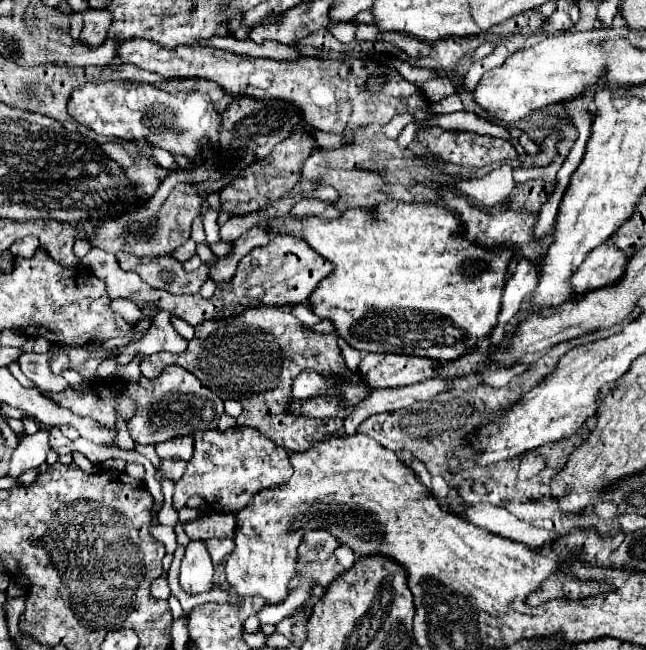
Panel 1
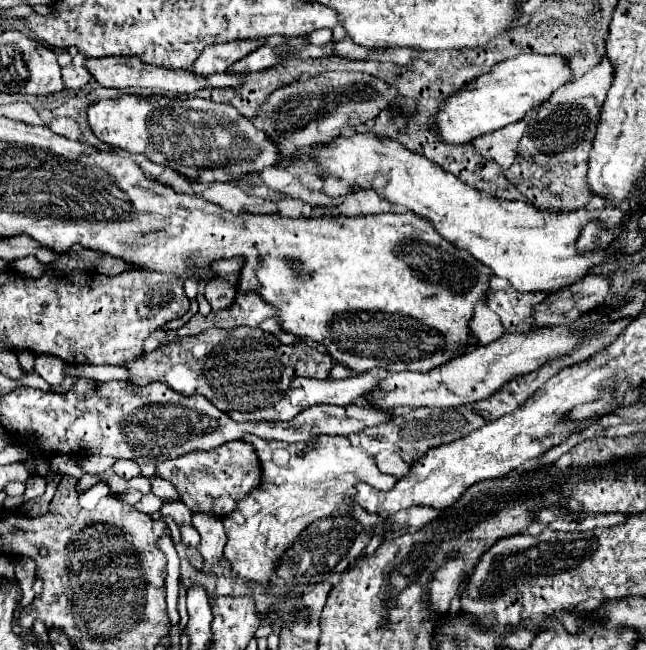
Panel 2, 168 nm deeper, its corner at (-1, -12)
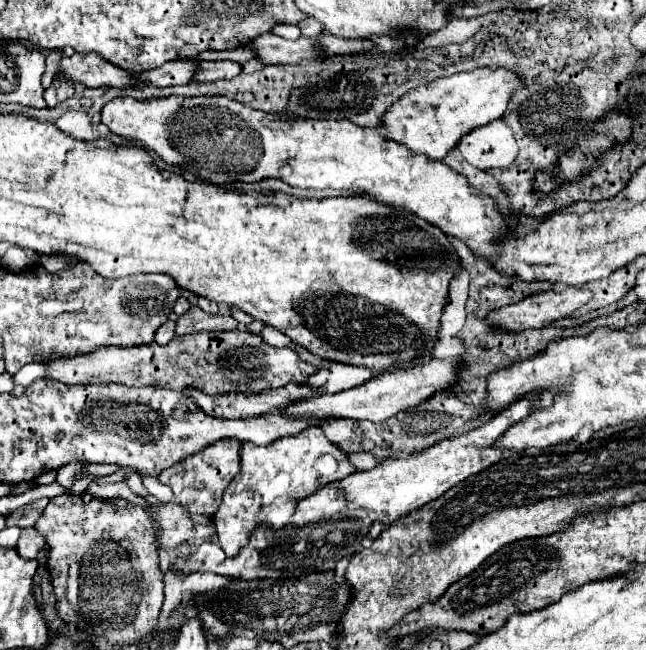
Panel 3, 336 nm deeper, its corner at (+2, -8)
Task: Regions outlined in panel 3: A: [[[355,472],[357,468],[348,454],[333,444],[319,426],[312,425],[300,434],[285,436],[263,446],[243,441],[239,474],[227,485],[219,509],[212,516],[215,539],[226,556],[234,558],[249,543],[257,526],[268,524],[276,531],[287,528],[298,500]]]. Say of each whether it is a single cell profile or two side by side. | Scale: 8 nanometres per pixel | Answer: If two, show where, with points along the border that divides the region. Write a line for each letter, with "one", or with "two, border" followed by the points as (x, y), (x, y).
A: one

